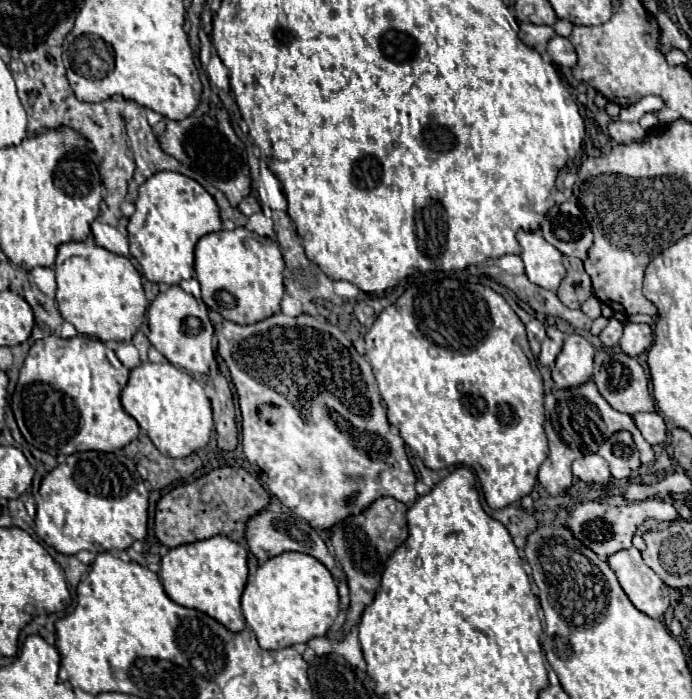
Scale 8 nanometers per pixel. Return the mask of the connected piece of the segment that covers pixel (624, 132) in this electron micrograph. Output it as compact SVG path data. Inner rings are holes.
M614 120L614 122L610 122L608 128L610 128L610 136L612 136L612 140L618 142L618 144L638 142L638 140L642 140L642 138L646 136L646 130L644 130L640 124L636 124L636 122L626 124L626 122L618 122L618 120Z

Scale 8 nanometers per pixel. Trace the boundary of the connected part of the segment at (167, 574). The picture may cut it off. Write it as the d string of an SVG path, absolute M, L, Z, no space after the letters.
M214 536L208 540L172 548L162 558L160 578L166 594L176 604L206 612L232 632L240 632L246 628L240 598L248 580L248 552L228 536Z

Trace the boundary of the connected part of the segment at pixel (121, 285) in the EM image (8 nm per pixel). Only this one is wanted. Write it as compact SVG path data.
M66 242L58 248L56 258L56 302L64 320L74 324L80 334L98 336L102 342L130 342L140 328L148 298L144 294L140 272L130 258L114 254L88 242Z

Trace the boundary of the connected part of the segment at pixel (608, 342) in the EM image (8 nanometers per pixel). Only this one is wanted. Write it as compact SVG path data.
M610 318L608 326L600 332L600 340L602 340L602 344L608 346L608 348L610 348L610 346L616 346L618 340L620 340L620 336L622 336L622 330L624 330L624 326L622 326L618 320Z

